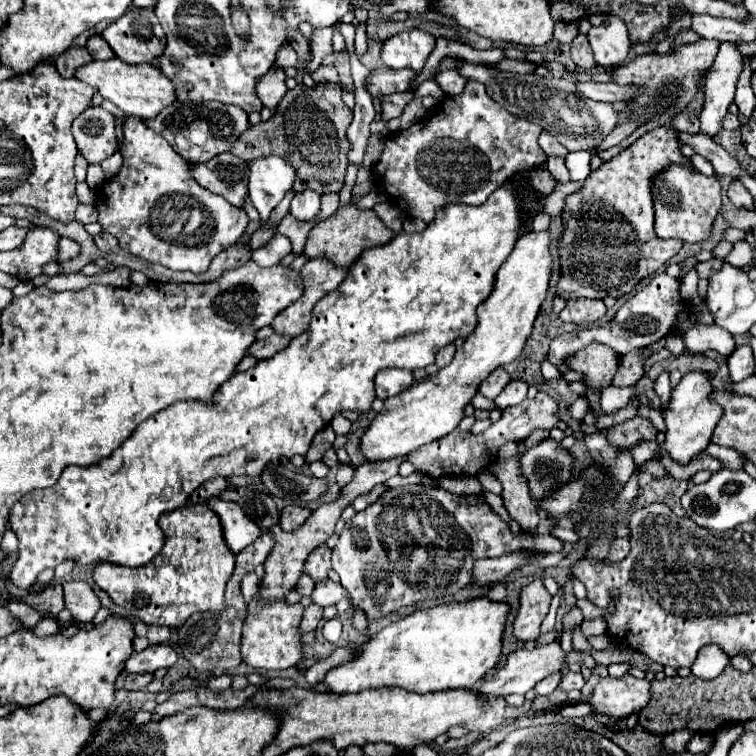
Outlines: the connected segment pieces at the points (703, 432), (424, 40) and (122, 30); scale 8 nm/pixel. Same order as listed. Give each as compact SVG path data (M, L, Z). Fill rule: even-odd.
M690 372L680 380L680 384L672 390L672 398L668 406L662 410L662 418L666 422L666 440L658 446L656 458L668 454L674 462L686 466L694 456L706 450L706 446L710 444L712 430L722 416L722 408L708 400L710 392L712 386L708 382L708 374L704 372Z
M404 30L388 38L382 46L382 62L390 68L412 68L420 72L428 54L434 50L436 38L424 30Z
M130 6L126 16L110 24L102 38L110 44L114 54L128 64L152 62L166 44L162 24L152 8Z

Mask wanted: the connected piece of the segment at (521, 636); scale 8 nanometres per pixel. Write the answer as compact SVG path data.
M532 580L520 592L520 606L514 620L514 636L520 642L530 642L540 636L540 624L550 608L550 594L542 580Z

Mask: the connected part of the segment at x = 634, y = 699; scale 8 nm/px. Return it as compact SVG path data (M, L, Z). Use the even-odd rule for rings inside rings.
M624 676L620 680L604 678L596 688L590 704L596 714L612 718L628 718L632 712L644 708L650 700L650 682Z

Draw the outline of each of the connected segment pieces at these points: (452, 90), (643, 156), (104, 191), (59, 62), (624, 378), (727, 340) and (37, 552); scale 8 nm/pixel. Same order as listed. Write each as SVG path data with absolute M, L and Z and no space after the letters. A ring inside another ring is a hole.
M438 72L434 80L450 96L460 94L464 90L464 84L466 84L466 78L462 80L462 76L458 76L456 72Z
M662 126L644 134L618 156L590 172L582 188L566 198L566 234L562 236L564 242L560 248L562 278L556 286L558 296L568 300L576 296L624 296L642 278L654 274L678 254L684 244L682 240L662 240L654 232L650 192L650 178L670 162L690 164L680 154L680 142L672 126Z
M128 116L124 122L124 144L120 148L124 156L124 164L120 172L106 180L96 194L98 222L104 232L112 234L120 248L130 254L146 260L148 264L160 264L170 270L190 270L190 272L206 272L212 258L222 250L232 246L244 232L248 224L248 216L242 208L234 208L222 196L208 192L198 182L194 182L188 162L174 152L174 148L158 136L152 128L144 124L142 118Z
M70 46L66 52L62 52L62 56L56 58L56 70L64 78L70 78L70 76L74 76L76 68L88 64L90 60L92 60L92 56L84 46Z
M666 338L658 340L658 344L652 344L650 348L634 350L634 352L628 352L626 356L622 356L612 384L614 386L634 386L644 376L644 366L646 366L648 356L660 352L664 346L666 346Z
M696 322L690 330L684 332L686 350L694 354L702 354L706 350L716 350L722 356L730 356L734 350L734 338L724 330L714 326L704 326Z
M510 178L510 180L506 180L506 184L502 184L502 188L498 188L498 192L494 192L494 196L490 196L490 200L486 200L486 204L480 204L480 206L448 204L446 208L438 210L438 216L434 216L434 220L422 232L396 234L388 244L374 246L374 248L368 248L366 252L362 252L362 256L354 262L354 266L350 266L346 280L342 280L342 284L334 292L330 292L330 296L324 296L314 306L314 316L310 320L310 328L306 328L306 332L302 332L302 336L292 338L292 342L284 350L276 352L272 358L258 360L256 366L248 368L246 372L234 374L230 380L226 380L226 384L222 384L222 388L218 388L218 392L214 392L214 400L210 404L198 404L198 400L178 402L178 404L150 416L146 422L142 422L134 430L130 440L126 440L126 444L120 444L112 452L112 456L102 460L102 464L94 464L94 468L78 468L78 466L64 468L64 476L58 478L58 484L54 484L52 488L34 490L34 492L22 496L14 504L14 508L10 510L10 526L20 538L20 548L18 548L20 556L18 556L18 560L12 568L12 574L10 574L12 584L18 586L18 588L30 588L34 584L36 576L44 568L56 568L60 562L64 562L68 558L72 558L78 566L88 566L92 562L112 562L112 564L120 564L120 566L138 568L138 566L150 562L160 552L160 548L164 544L164 534L158 528L158 518L164 512L172 512L172 510L184 506L188 502L190 494L194 492L194 488L198 488L204 480L214 478L214 476L226 476L228 478L228 476L238 476L238 474L258 476L268 462L278 462L280 456L286 456L286 458L292 458L296 454L304 456L310 448L314 434L318 430L322 430L324 426L328 426L334 414L338 414L342 410L354 410L354 412L360 412L360 414L368 412L372 400L376 398L374 396L374 376L376 376L378 370L382 370L382 368L402 368L402 370L426 368L428 364L434 364L436 350L454 342L456 338L466 338L476 328L476 308L478 308L478 304L482 304L482 300L486 300L486 296L490 296L490 292L494 288L494 276L496 276L498 268L502 266L502 262L506 260L506 256L510 256L518 236L524 230L524 222L526 222L526 214L524 214L522 194L518 192L518 182L514 178Z

